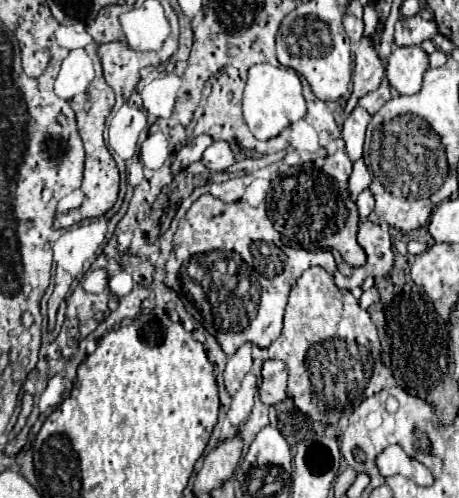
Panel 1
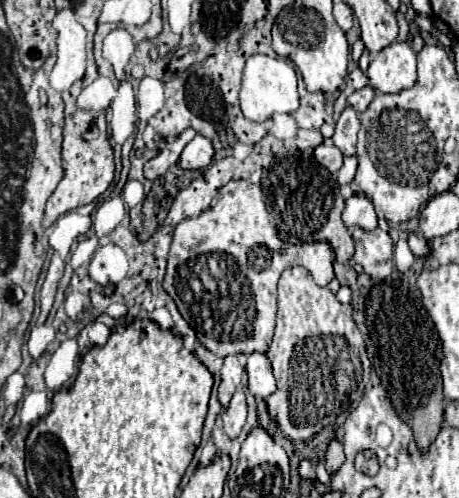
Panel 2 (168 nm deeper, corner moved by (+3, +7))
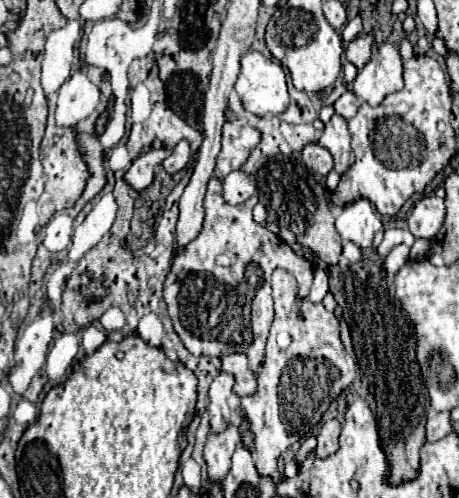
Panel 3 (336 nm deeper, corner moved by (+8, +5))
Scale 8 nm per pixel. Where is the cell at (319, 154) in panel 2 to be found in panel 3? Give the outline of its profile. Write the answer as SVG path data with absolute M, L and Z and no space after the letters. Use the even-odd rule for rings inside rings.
M308 144L308 146L304 146L302 158L304 158L304 164L312 172L316 172L320 176L328 176L328 172L334 168L332 154L326 148L322 148L320 144Z

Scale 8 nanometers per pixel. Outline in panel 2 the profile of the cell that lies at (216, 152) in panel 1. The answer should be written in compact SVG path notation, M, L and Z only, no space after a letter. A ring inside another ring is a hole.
M195 136L181 152L179 158L179 166L185 170L195 170L195 168L205 168L211 164L213 160L213 146L211 140L207 140L205 136Z

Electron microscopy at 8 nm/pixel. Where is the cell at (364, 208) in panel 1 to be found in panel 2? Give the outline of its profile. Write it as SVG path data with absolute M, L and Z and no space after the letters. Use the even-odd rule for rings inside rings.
M353 194L345 200L343 208L343 224L347 228L363 228L363 230L375 230L377 228L377 214L371 204L371 200L363 194Z

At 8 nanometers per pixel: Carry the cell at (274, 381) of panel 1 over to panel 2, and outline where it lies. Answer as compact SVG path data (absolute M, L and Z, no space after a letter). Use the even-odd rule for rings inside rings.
M249 354L247 356L247 376L249 376L249 392L259 398L267 398L275 392L275 378L271 372L271 364L265 354Z

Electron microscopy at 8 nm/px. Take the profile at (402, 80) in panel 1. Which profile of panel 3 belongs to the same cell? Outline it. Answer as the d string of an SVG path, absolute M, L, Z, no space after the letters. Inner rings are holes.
M392 44L378 46L376 56L370 58L352 82L352 92L370 106L378 106L388 94L402 88L402 58Z

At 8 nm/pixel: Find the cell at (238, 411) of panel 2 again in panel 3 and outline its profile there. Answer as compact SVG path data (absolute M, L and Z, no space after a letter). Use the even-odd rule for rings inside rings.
M228 424L224 432L210 434L206 448L204 448L204 460L208 464L208 478L214 482L222 482L224 476L230 470L230 456L236 450L238 442L238 426Z

